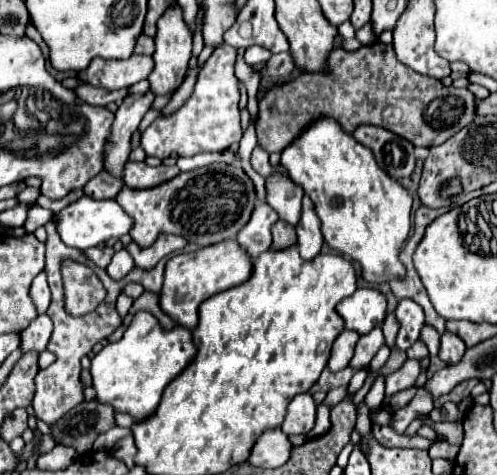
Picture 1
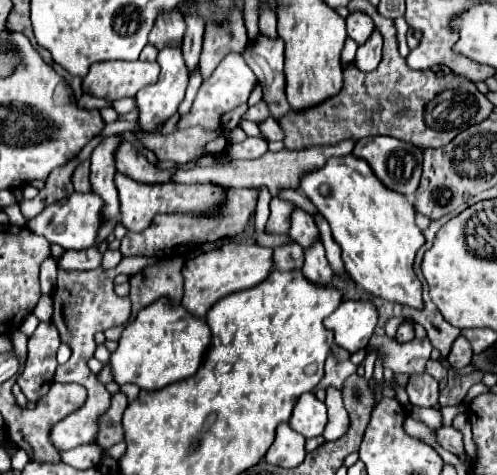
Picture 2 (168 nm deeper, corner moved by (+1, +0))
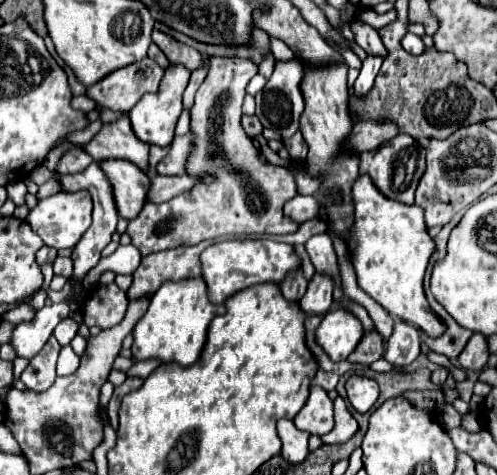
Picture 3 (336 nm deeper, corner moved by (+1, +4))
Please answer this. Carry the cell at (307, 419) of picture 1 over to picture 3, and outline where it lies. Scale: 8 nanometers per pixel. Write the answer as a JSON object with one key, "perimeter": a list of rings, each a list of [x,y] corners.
{"perimeter":[[[311,385],[309,399],[301,413],[293,419],[297,429],[309,431],[311,435],[325,435],[333,429],[333,401],[329,399],[327,391]]]}

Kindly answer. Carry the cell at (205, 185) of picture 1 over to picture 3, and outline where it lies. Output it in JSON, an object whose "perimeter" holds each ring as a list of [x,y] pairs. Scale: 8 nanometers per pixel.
{"perimeter":[[[109,159],[99,163],[101,171],[113,187],[117,213],[123,219],[133,219],[147,201],[149,177],[127,159]]]}

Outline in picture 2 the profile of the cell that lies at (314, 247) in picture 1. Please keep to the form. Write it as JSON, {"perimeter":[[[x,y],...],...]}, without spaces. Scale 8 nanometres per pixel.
{"perimeter":[[[315,239],[309,247],[305,247],[305,263],[303,263],[303,275],[313,283],[331,283],[333,269],[329,267],[325,259],[325,249],[321,239]]]}

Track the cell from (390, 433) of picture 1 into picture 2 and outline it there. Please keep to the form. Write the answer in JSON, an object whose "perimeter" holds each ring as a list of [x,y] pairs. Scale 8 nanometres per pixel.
{"perimeter":[[[441,427],[441,429],[435,429],[435,439],[437,443],[455,453],[455,455],[461,455],[465,449],[463,449],[463,437],[461,437],[461,431],[457,431],[455,427]]]}

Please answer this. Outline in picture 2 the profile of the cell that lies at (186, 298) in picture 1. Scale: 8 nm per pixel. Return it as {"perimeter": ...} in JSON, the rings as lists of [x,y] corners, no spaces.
{"perimeter":[[[227,243],[219,249],[205,251],[197,255],[195,259],[185,261],[183,265],[183,299],[181,305],[193,313],[195,317],[205,317],[207,309],[219,301],[221,297],[233,293],[233,291],[243,291],[247,287],[255,287],[261,283],[271,267],[273,267],[273,249],[265,249],[257,243]]]}

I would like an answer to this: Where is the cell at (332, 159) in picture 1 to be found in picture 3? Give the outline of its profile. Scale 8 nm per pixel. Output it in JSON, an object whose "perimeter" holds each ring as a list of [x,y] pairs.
{"perimeter":[[[365,175],[353,185],[353,203],[355,223],[351,227],[349,251],[359,287],[369,293],[393,319],[411,323],[427,333],[427,337],[441,337],[447,327],[433,313],[423,291],[423,277],[435,251],[435,241],[427,233],[421,209],[417,209],[417,205],[401,205],[399,201],[381,197]]]}

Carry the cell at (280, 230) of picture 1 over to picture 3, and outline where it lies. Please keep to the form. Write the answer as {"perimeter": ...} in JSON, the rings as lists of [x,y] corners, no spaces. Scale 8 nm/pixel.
{"perimeter":[[[301,271],[289,273],[289,277],[281,285],[281,293],[287,301],[299,301],[305,295],[305,291],[307,291],[307,281]]]}

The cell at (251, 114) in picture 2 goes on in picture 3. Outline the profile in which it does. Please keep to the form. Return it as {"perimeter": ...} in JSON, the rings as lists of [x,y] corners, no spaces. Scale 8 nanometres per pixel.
{"perimeter":[[[253,115],[253,117],[243,117],[243,121],[241,121],[241,125],[243,125],[243,131],[247,133],[247,137],[257,137],[261,131],[263,131],[263,125],[257,121],[257,117]]]}

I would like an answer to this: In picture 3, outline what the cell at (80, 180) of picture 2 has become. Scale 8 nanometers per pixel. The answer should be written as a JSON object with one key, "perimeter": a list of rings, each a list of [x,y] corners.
{"perimeter":[[[73,147],[61,155],[61,159],[57,163],[57,173],[61,173],[61,175],[81,173],[91,161],[93,161],[93,157],[89,157],[89,153],[85,153],[79,147]]]}

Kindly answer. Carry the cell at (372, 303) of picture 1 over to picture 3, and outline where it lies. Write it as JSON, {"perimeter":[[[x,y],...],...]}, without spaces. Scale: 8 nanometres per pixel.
{"perimeter":[[[343,309],[329,311],[315,331],[317,345],[329,355],[331,361],[347,359],[361,337],[361,321],[357,321],[357,317],[351,317],[351,313],[345,313]]]}

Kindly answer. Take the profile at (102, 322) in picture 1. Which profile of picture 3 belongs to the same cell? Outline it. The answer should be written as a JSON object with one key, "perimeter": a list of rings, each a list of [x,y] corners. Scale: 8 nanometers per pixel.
{"perimeter":[[[115,283],[105,285],[105,287],[97,287],[91,293],[91,299],[87,301],[87,305],[83,307],[83,317],[87,327],[99,325],[99,327],[113,327],[117,325],[125,311],[127,311],[127,297],[125,291],[121,291]]]}

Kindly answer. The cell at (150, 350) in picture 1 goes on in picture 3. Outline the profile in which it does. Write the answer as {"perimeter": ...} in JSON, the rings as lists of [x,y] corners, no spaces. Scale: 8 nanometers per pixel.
{"perimeter":[[[203,277],[185,279],[185,281],[165,281],[157,293],[151,297],[147,313],[135,325],[133,335],[133,361],[143,361],[157,357],[161,363],[177,361],[183,367],[193,365],[207,339],[207,327],[215,315],[225,313],[223,305],[215,305],[209,301],[207,285]]]}

